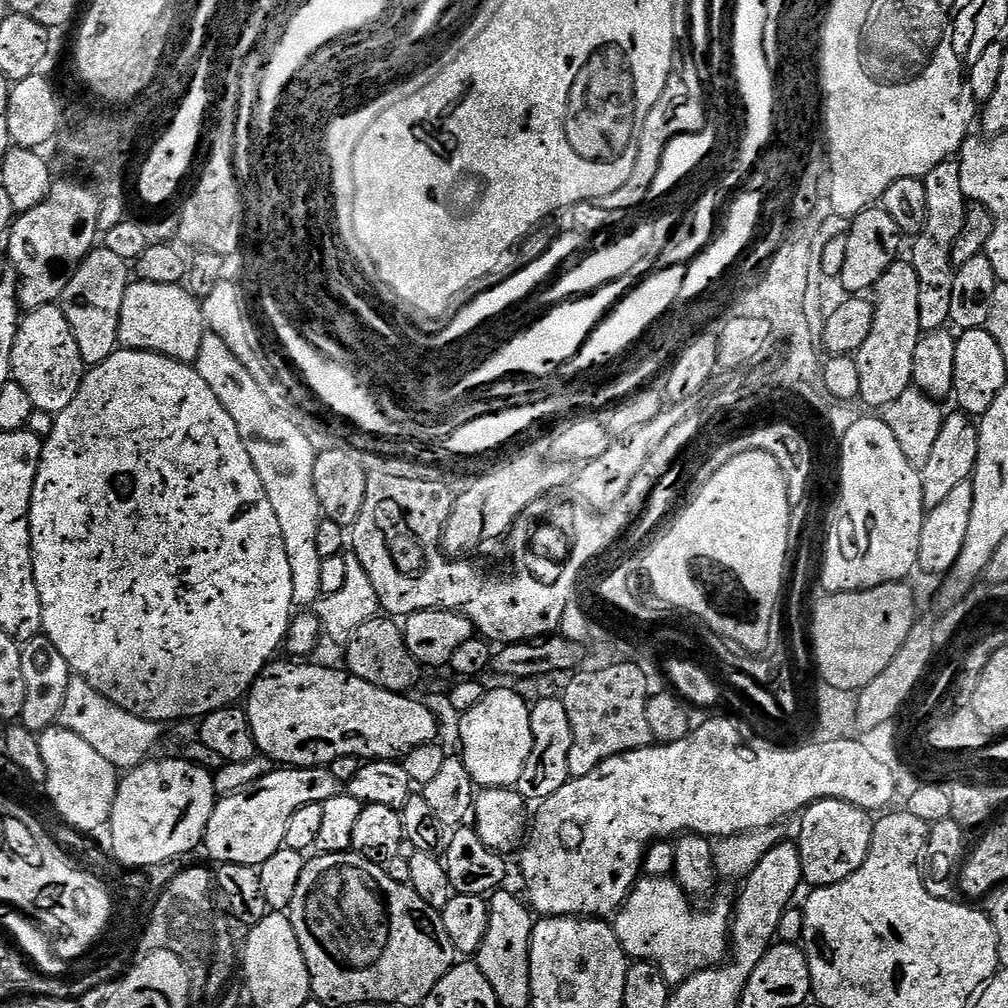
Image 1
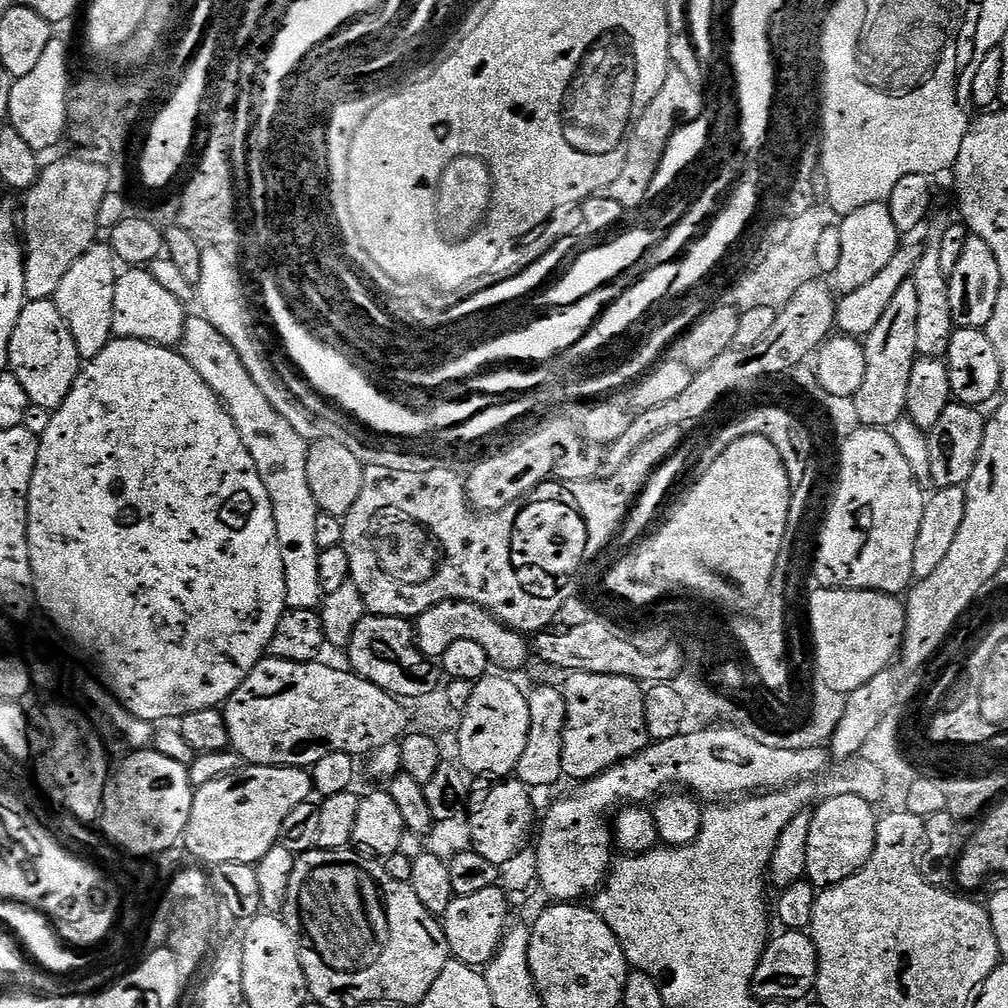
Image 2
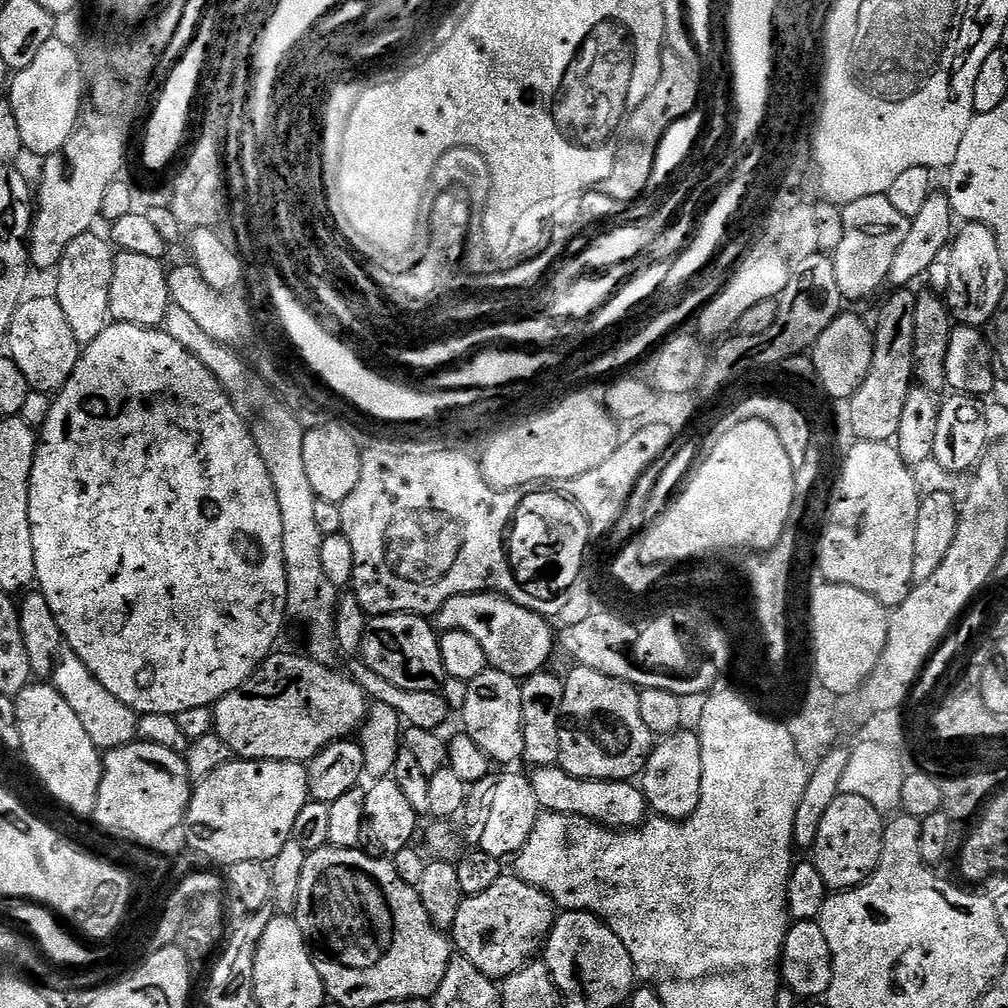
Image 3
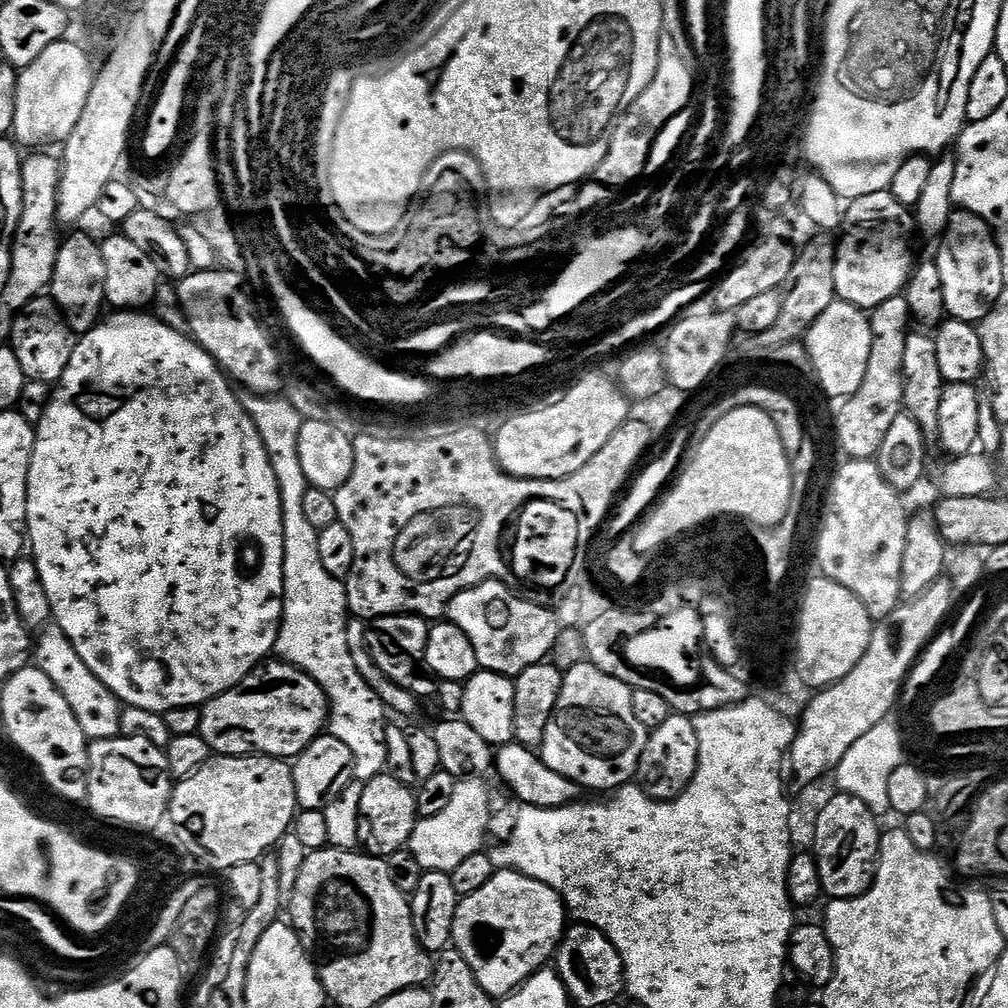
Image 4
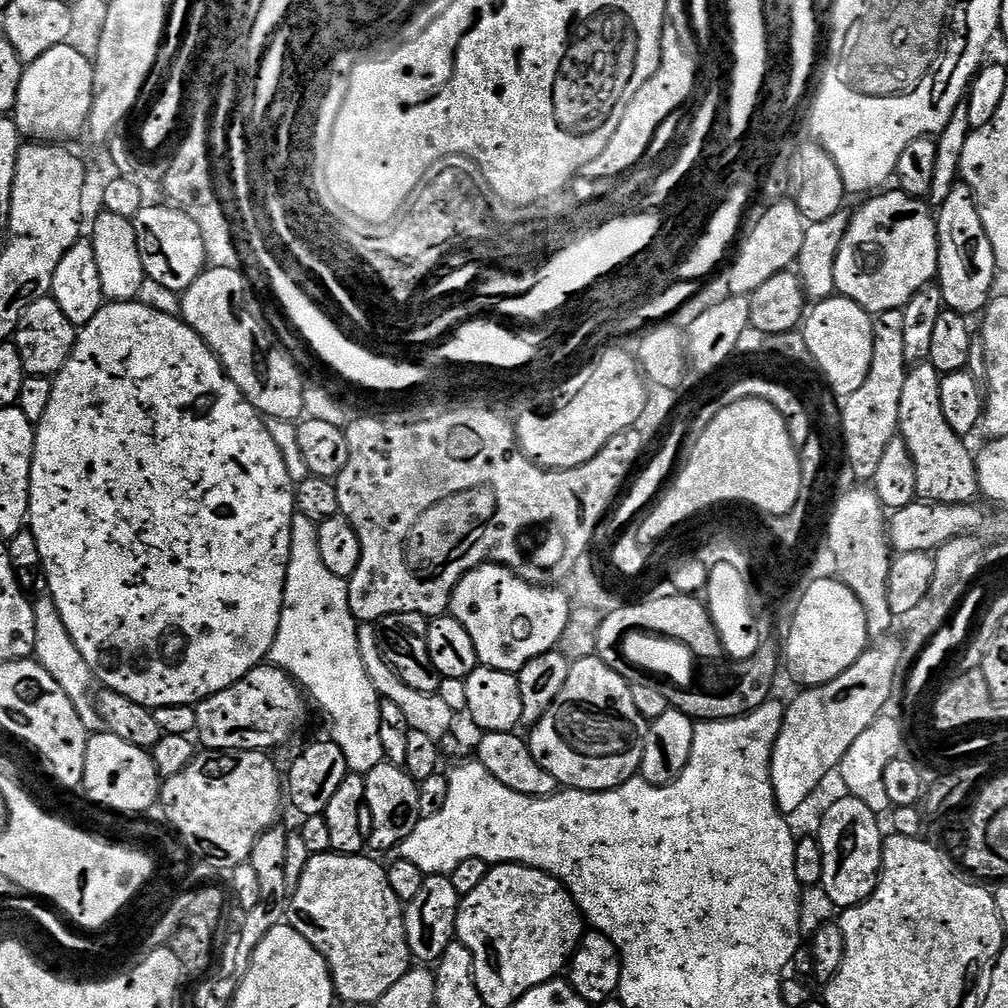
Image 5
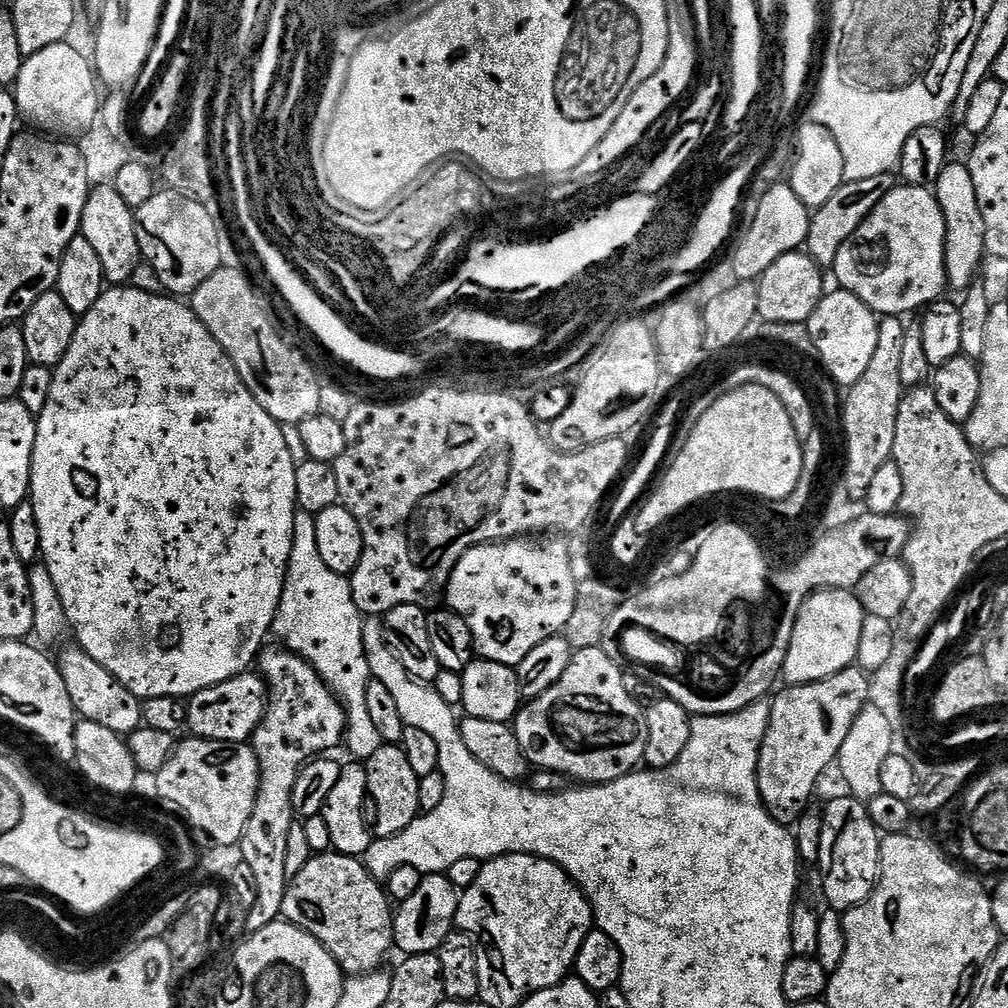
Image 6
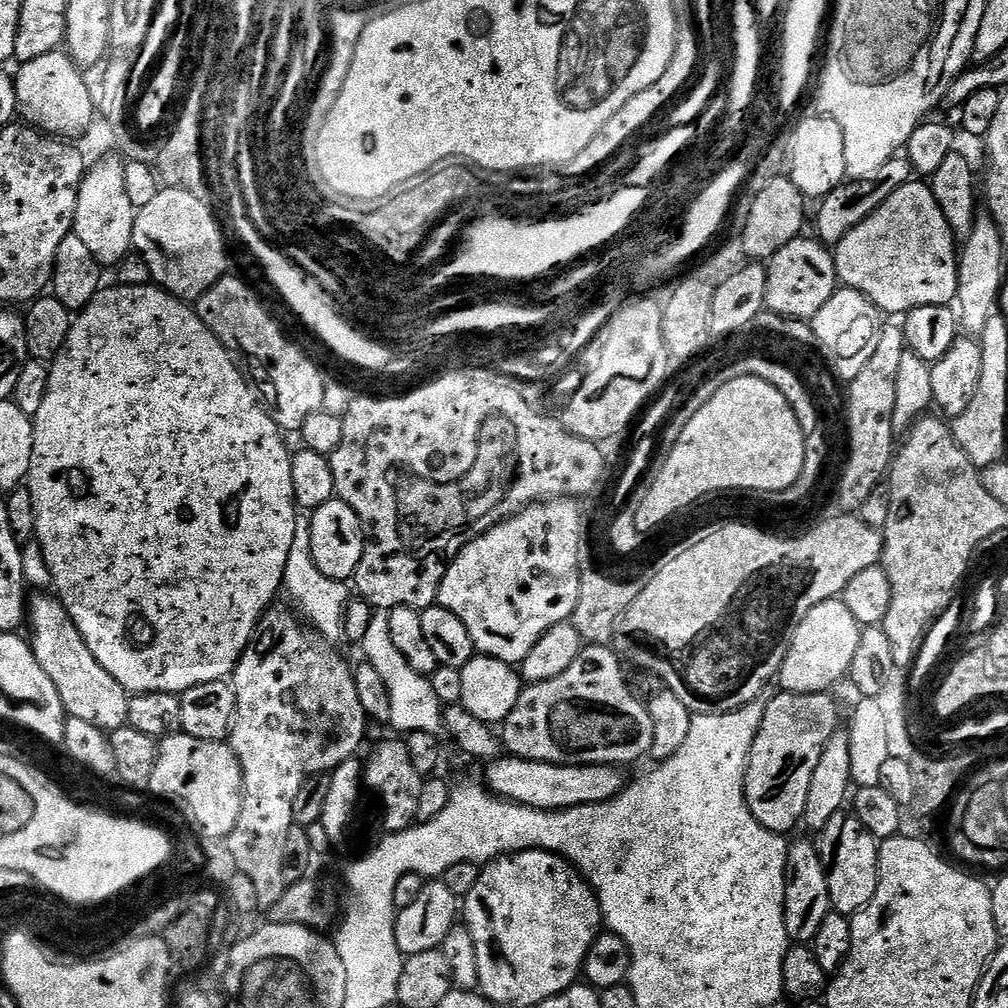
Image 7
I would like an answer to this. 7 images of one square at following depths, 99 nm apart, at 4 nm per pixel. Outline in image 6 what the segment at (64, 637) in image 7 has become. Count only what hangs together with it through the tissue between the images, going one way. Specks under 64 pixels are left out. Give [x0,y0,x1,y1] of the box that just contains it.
[58,646,144,737]

